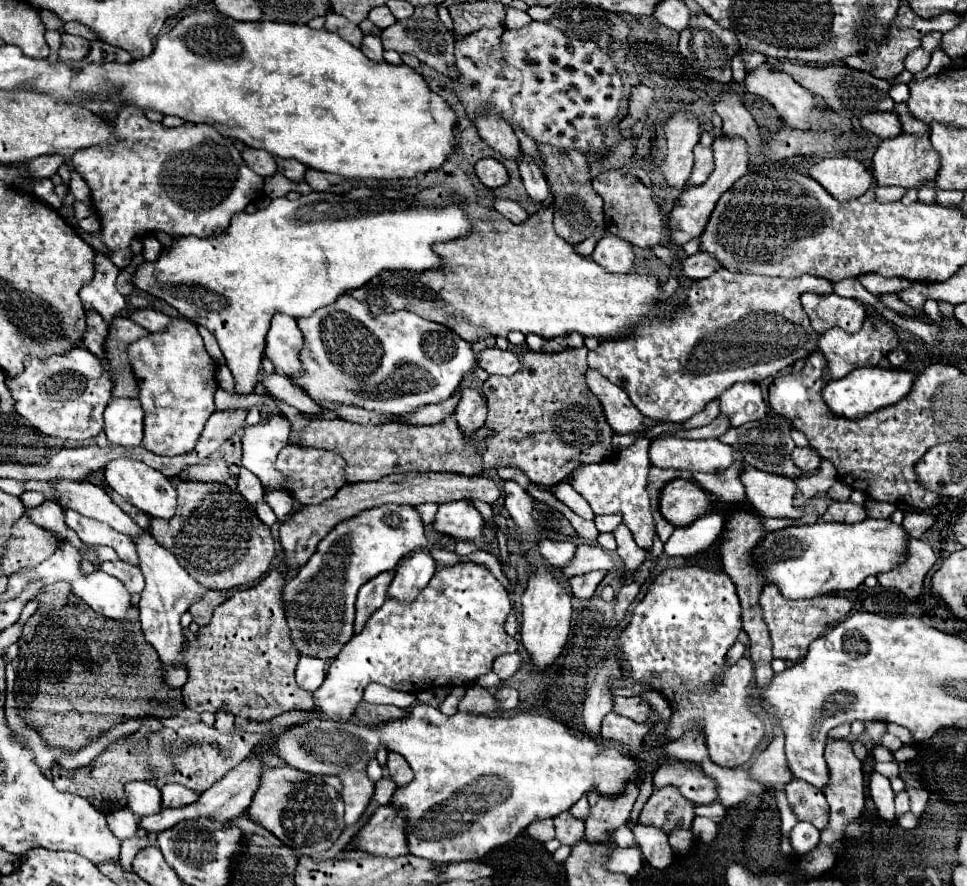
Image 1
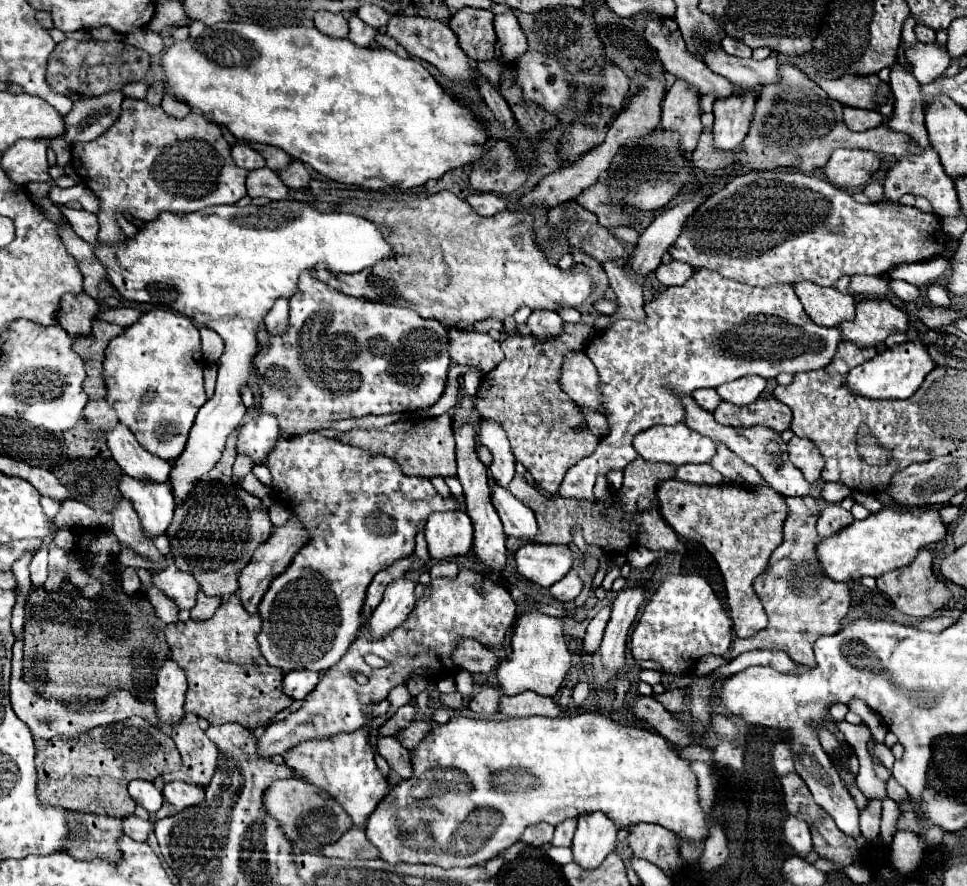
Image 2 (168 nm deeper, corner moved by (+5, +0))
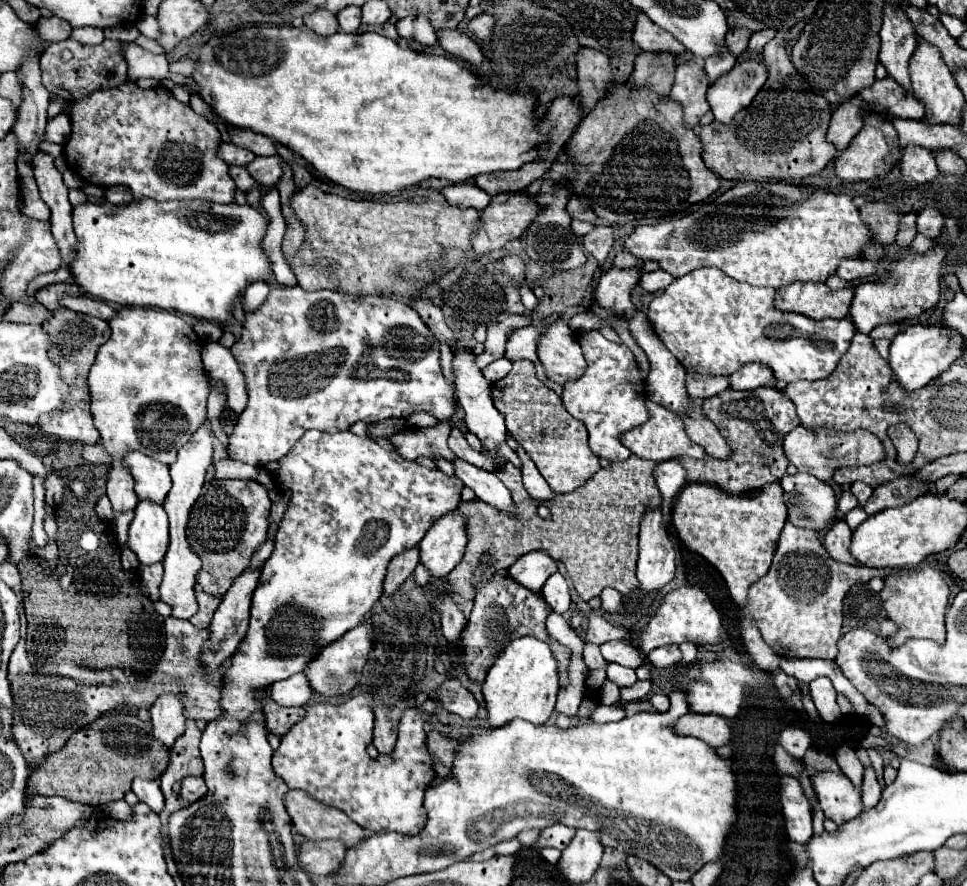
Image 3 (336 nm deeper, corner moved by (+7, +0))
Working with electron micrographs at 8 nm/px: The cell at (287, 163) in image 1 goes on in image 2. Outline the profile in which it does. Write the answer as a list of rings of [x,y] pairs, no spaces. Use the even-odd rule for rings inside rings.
[[[250,143],[264,159],[266,159],[266,165],[272,169],[272,171],[278,171],[280,167],[286,167],[292,159],[286,151],[278,149],[278,147],[272,147],[272,145],[264,145],[264,143]]]

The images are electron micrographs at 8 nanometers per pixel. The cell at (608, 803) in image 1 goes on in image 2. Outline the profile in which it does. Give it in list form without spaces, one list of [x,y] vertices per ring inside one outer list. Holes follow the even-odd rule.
[[[604,813],[582,815],[578,819],[578,829],[572,843],[574,863],[582,869],[596,869],[616,847],[618,827],[612,825]]]

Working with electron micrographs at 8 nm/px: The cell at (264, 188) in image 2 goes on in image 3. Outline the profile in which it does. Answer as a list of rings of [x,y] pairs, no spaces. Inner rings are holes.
[[[230,167],[230,177],[232,177],[234,183],[238,185],[238,189],[244,191],[244,193],[252,191],[254,187],[260,187],[260,189],[262,189],[262,185],[256,183],[256,179],[246,171],[246,167]]]

